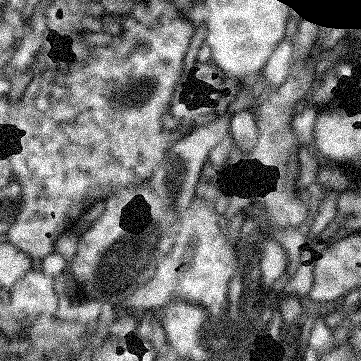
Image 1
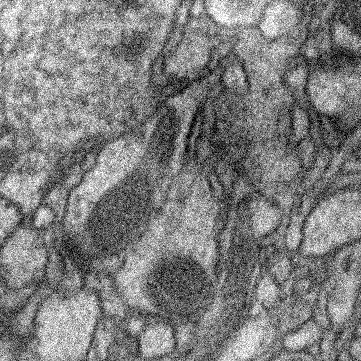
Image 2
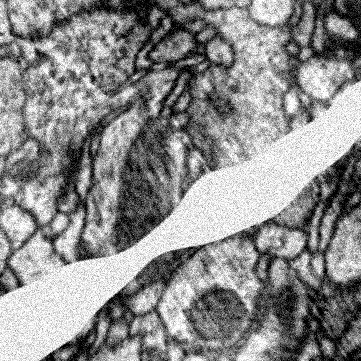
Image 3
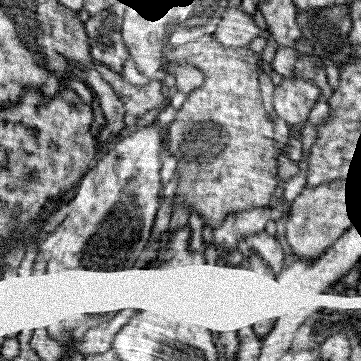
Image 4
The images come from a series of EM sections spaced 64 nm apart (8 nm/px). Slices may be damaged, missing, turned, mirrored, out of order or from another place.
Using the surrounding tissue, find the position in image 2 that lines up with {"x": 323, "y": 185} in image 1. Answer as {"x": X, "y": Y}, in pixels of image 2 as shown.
{"x": 315, "y": 141}

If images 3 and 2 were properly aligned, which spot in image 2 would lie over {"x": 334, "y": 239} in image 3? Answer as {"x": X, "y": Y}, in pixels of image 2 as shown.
{"x": 312, "y": 214}

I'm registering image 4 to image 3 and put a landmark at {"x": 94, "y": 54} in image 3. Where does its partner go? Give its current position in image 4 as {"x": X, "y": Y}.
{"x": 47, "y": 127}

